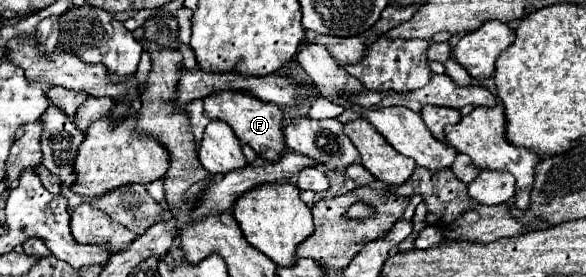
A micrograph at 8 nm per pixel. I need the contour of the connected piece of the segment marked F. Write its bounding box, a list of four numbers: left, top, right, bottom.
[204,92,286,162]

